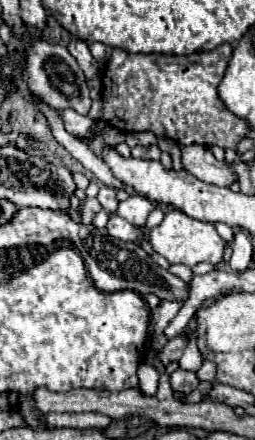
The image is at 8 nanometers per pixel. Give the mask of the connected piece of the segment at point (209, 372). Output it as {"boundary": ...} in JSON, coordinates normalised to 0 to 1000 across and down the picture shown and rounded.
{"boundary":[[[808,818],[800,827],[792,827],[792,836],[769,845],[769,855],[784,859],[784,864],[847,864],[847,827],[839,823],[824,823],[824,818]]]}

